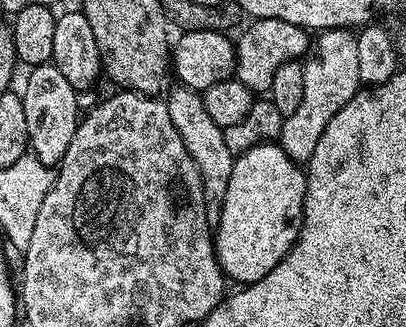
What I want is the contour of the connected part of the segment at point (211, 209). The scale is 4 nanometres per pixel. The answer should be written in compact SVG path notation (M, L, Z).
M181 84L176 88L177 90L172 95L167 95L166 98L170 120L174 124L174 128L178 128L178 136L182 136L182 144L186 144L186 152L190 152L190 156L198 168L206 204L206 220L209 226L215 228L220 219L222 200L226 200L226 188L230 185L234 155L230 152L230 148L226 148L224 127L214 124L214 120L210 120L203 97L197 91L189 90Z

